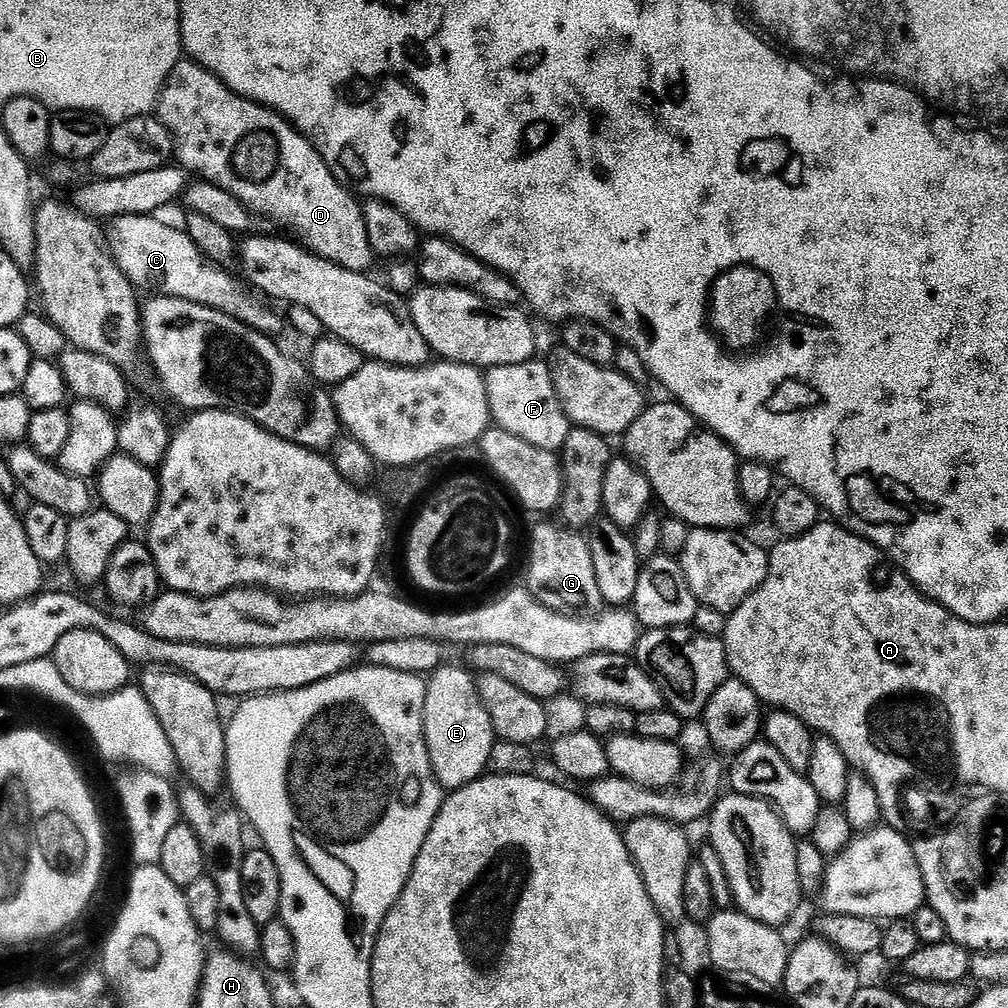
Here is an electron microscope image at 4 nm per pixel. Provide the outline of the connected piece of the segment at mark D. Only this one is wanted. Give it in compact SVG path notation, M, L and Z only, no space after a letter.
M182 58L174 70L170 70L164 91L160 93L158 119L172 131L172 138L176 141L174 156L185 172L193 177L198 176L196 178L203 183L226 190L241 200L249 212L258 216L270 216L290 228L296 228L301 236L299 239L317 256L351 272L369 271L374 253L370 238L366 238L361 201L352 200L353 193L340 184L338 178L334 178L316 146L300 135L283 116L274 114L265 105L230 91L213 72L206 71L195 60Z

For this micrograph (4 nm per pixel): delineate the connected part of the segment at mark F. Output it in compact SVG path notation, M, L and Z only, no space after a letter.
M533 358L514 366L490 368L487 369L486 379L495 427L514 434L514 438L522 438L522 442L530 442L530 446L538 446L538 450L559 453L563 449L566 438L572 433L574 425L564 412L562 402L558 398L558 390L554 386L552 369L545 361L543 364L540 358Z

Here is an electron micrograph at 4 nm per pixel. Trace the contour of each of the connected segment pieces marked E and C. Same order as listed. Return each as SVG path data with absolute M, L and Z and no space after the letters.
M440 668L431 673L427 685L424 733L432 769L441 788L464 788L489 771L491 751L498 741L490 714L476 689L476 676L464 668Z
M155 215L144 216L119 216L113 219L106 228L106 239L110 250L115 257L120 269L126 274L126 278L137 289L149 288L149 293L162 296L173 296L190 302L198 302L207 308L218 310L254 330L258 330L264 336L279 337L279 332L286 328L286 320L283 315L275 312L273 305L263 295L257 294L251 287L245 286L239 279L235 280L228 272L219 268L219 263L213 262L201 252L199 246L191 240L183 227L171 228L163 224Z

